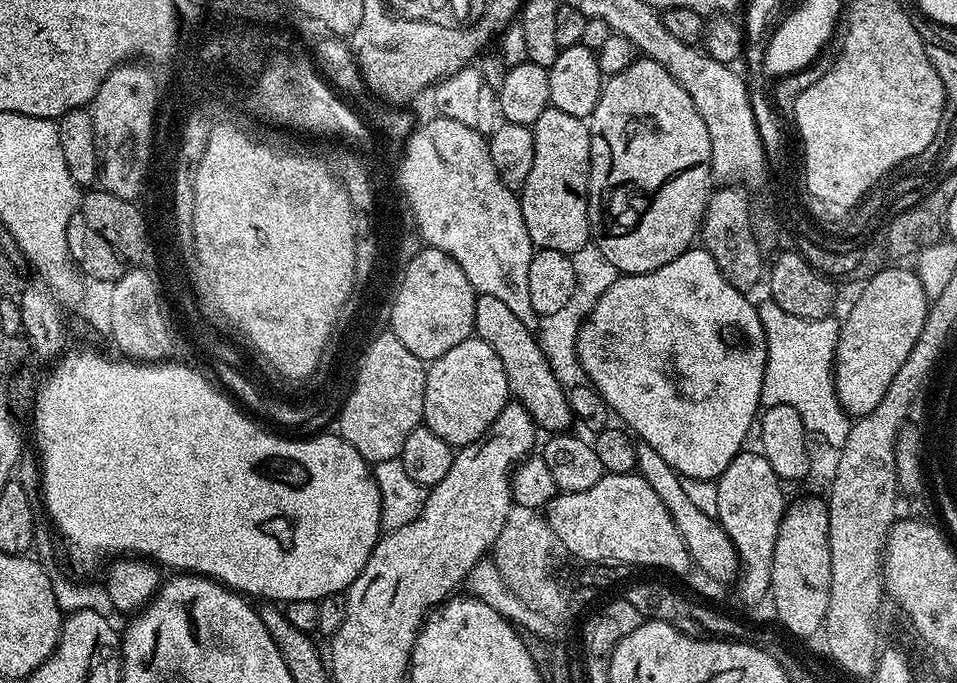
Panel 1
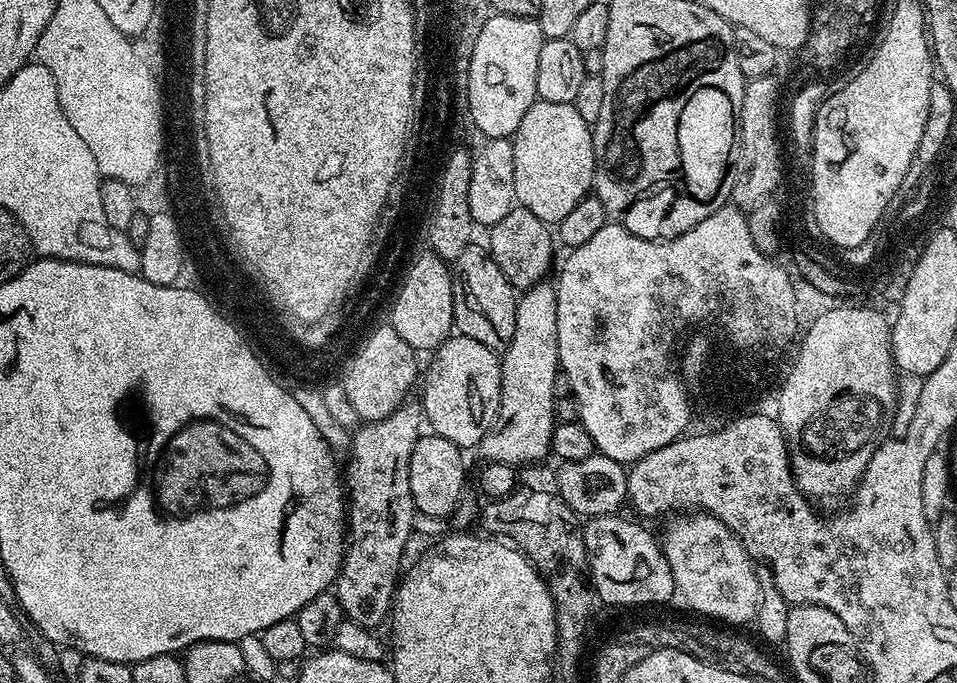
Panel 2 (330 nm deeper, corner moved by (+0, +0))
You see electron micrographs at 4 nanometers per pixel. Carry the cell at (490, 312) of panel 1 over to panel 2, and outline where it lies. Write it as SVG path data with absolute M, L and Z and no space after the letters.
M473 242L458 254L456 260L451 261L452 269L452 293L454 294L454 328L457 333L466 338L474 338L474 342L482 342L491 352L502 354L510 346L514 338L514 314L516 313L516 301L518 299L517 289L498 270L498 262L494 262L492 253L488 251L483 243Z

